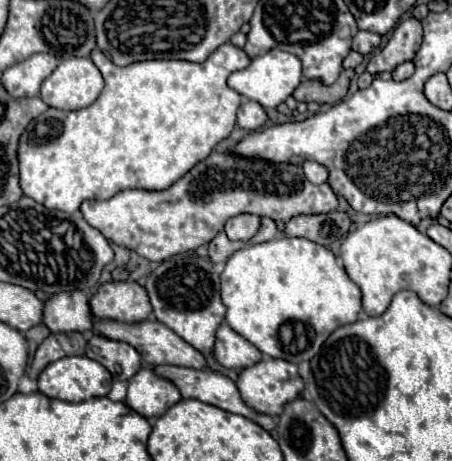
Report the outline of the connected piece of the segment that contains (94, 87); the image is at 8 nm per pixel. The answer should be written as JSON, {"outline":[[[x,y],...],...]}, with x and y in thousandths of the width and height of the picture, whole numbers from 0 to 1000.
{"outline":[[[201,126],[139,130],[91,182],[91,217],[126,239],[175,239],[206,226],[228,195],[228,169]]]}

